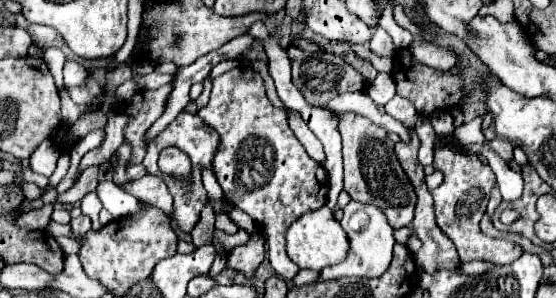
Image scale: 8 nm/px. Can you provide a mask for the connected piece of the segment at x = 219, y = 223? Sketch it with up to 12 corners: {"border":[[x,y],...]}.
{"border":[[225,214],[215,216],[215,228],[227,234],[239,230]]}

